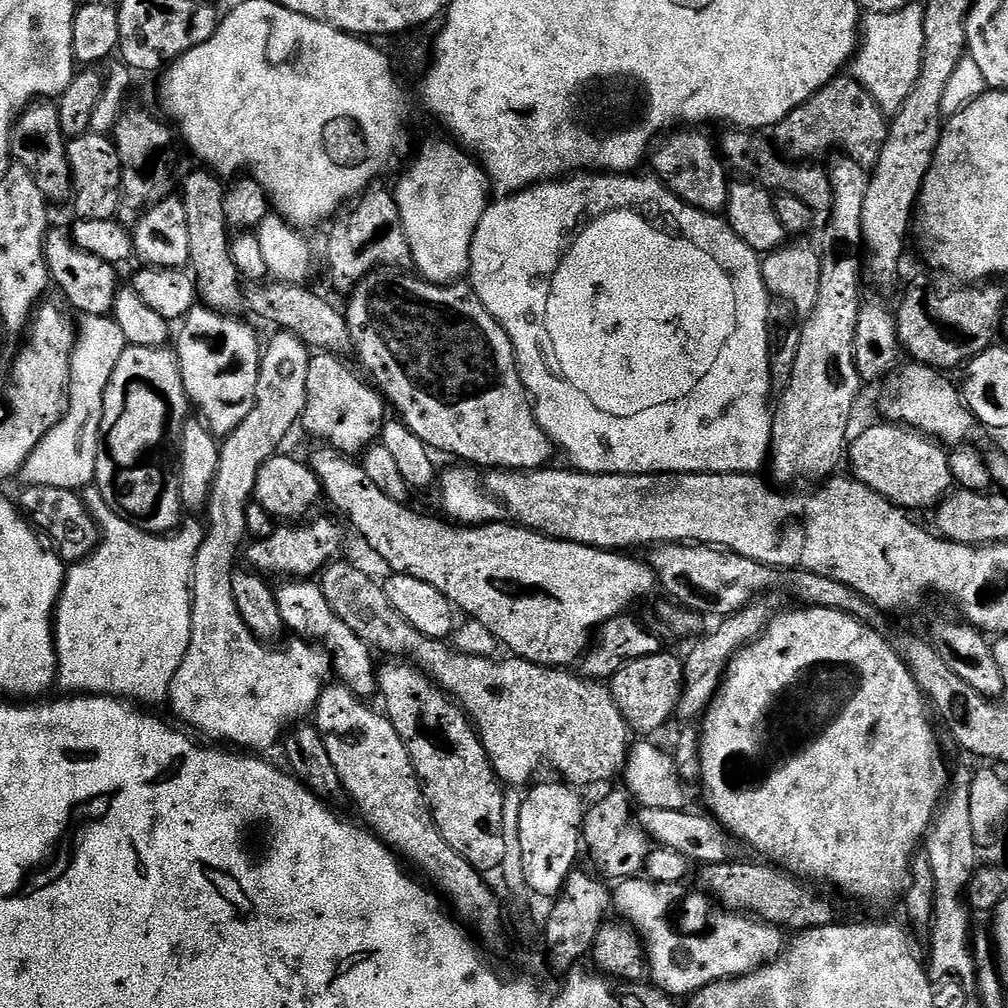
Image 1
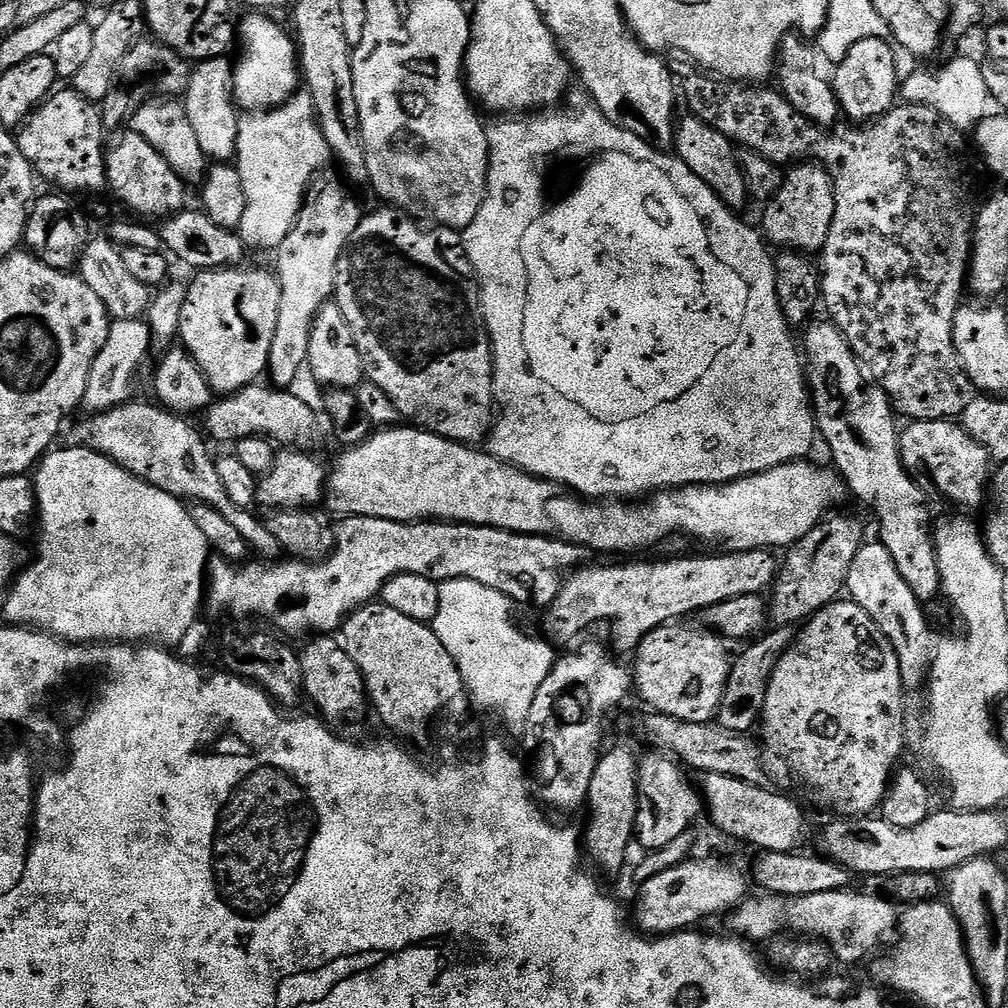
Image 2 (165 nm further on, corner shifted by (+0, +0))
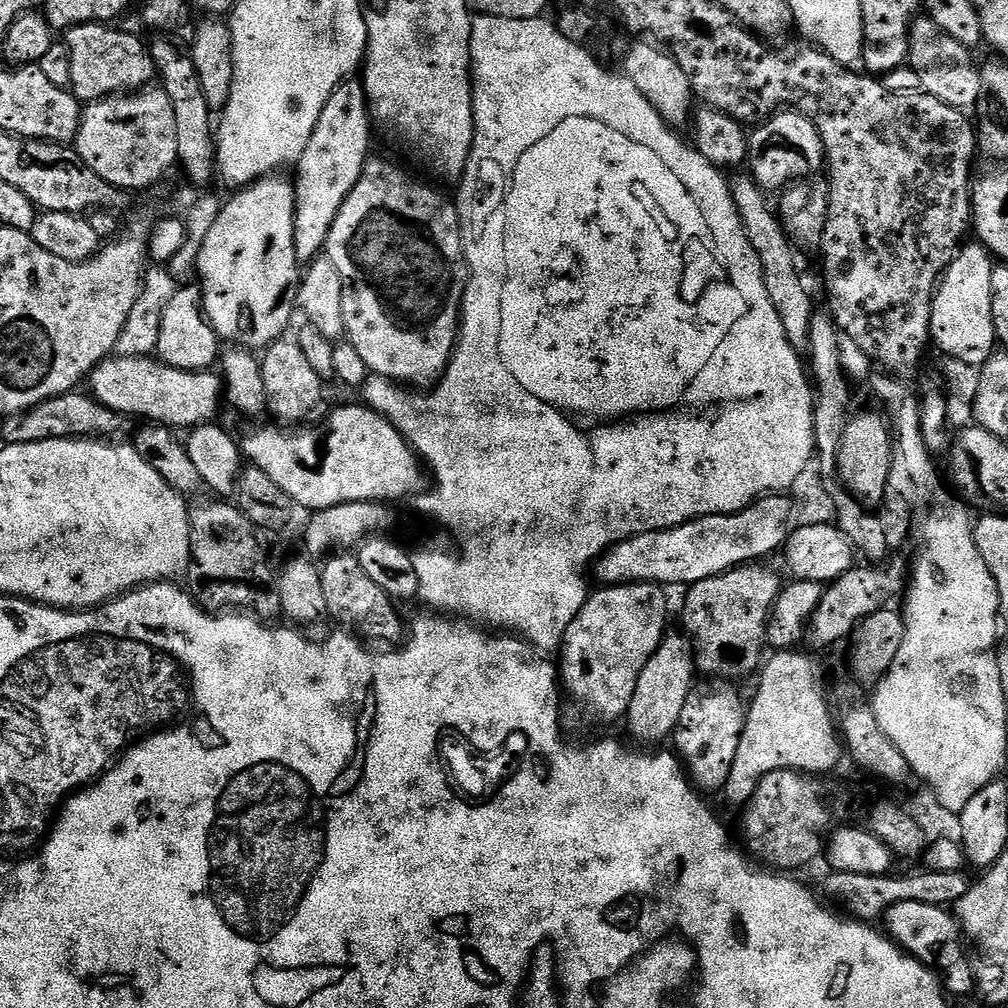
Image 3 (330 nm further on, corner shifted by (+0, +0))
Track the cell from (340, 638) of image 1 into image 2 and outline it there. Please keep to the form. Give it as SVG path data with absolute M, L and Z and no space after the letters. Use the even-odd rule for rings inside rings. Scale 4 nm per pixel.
M134 401L119 404L106 412L93 413L87 417L88 420L82 421L80 432L84 435L83 447L109 456L115 464L122 465L139 480L145 480L150 486L175 496L181 502L212 507L242 534L257 557L268 562L275 561L282 552L278 538L270 534L267 523L261 517L259 520L255 511L238 507L230 494L226 494L226 486L222 486L222 481L218 479L216 460L208 453L202 432L200 437L199 430L187 424L185 417L161 405Z

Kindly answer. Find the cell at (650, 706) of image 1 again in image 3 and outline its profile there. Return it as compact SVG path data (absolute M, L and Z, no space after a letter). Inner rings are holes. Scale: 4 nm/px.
M753 562L750 564L745 564L739 568L731 568L729 572L723 572L721 576L715 576L714 578L706 578L702 582L691 585L687 589L688 592L684 596L684 628L683 631L686 633L689 640L692 642L692 651L694 653L694 659L696 662L697 669L701 673L704 672L708 676L717 676L717 681L720 682L736 682L732 680L740 680L743 676L748 676L752 671L755 673L757 669L761 667L762 661L766 656L766 645L768 642L768 619L772 613L772 607L776 599L780 597L780 590L782 587L782 579L772 568L767 568L767 563L764 562Z

